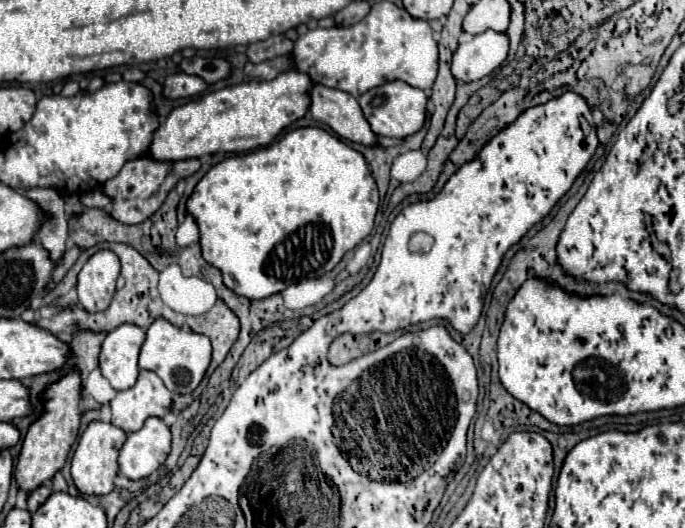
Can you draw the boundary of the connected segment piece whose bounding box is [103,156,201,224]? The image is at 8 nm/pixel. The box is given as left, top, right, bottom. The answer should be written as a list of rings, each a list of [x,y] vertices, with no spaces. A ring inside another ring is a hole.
[[[149,156],[129,160],[117,176],[103,184],[103,194],[111,200],[111,216],[123,224],[137,224],[149,218],[161,202],[167,198],[167,192],[177,184],[177,180],[187,178],[199,170],[199,160],[181,160],[181,162],[155,162]]]

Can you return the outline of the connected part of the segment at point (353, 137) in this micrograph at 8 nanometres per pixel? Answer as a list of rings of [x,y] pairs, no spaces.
[[[313,84],[309,90],[309,114],[315,122],[325,122],[335,134],[345,140],[375,146],[375,134],[369,130],[357,100],[337,88]]]

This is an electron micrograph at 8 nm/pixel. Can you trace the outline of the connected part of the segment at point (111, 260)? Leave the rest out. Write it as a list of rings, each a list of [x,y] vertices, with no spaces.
[[[111,250],[95,252],[79,272],[77,282],[79,304],[87,312],[105,310],[115,294],[117,276],[119,276],[119,258]]]

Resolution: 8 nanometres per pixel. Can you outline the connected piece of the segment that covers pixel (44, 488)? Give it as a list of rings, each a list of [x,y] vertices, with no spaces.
[[[41,484],[39,488],[35,488],[31,494],[29,494],[29,498],[27,498],[27,502],[29,502],[29,512],[35,512],[37,510],[37,506],[41,506],[49,496],[51,496],[51,486],[49,484]]]

